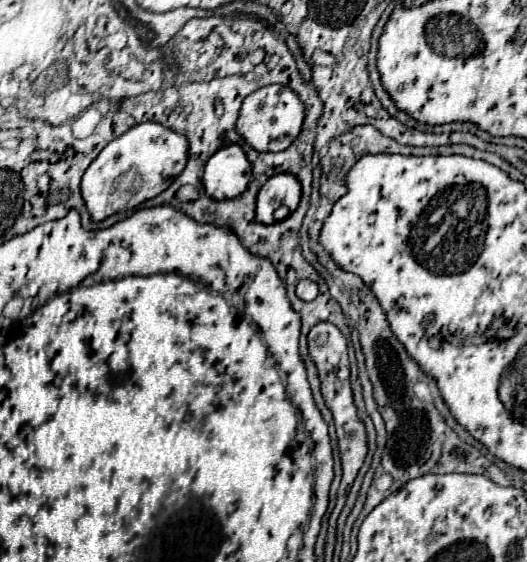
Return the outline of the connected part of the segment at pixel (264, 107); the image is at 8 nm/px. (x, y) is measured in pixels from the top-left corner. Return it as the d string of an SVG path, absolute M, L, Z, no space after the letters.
M270 84L244 98L236 120L236 132L258 152L282 152L296 140L296 136L300 136L304 112L304 102L292 88L284 84Z

